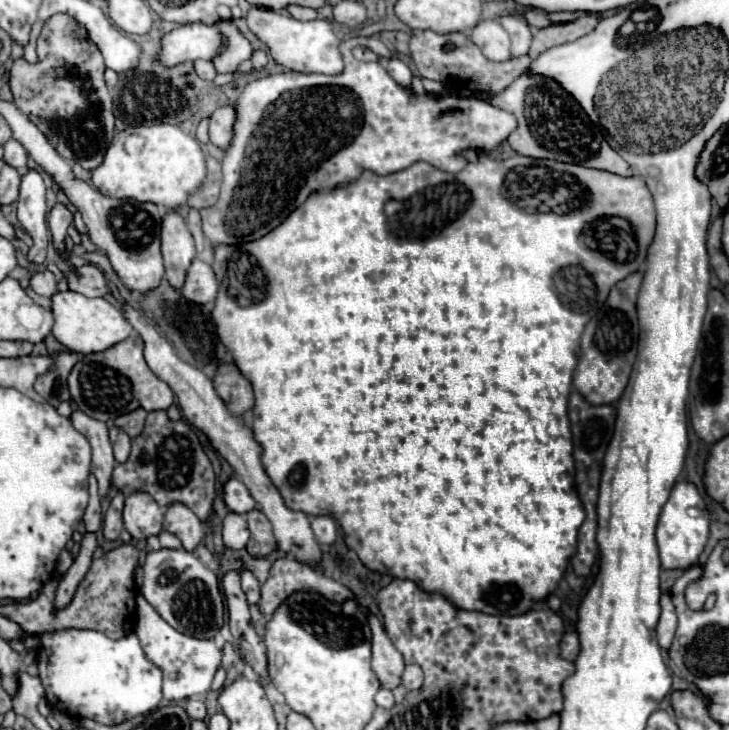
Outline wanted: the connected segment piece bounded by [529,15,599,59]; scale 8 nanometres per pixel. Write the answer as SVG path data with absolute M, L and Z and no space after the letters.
M583 15L571 23L563 23L563 25L549 25L543 27L535 33L531 49L529 49L529 57L535 59L541 51L547 51L559 43L569 43L575 41L587 33L591 33L597 27L599 19L595 15Z

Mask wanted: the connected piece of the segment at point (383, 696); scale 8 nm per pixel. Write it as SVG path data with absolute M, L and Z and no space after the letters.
M379 689L377 695L375 695L375 703L377 703L379 707L391 709L391 707L395 705L395 697L393 697L393 693L391 693L389 689Z

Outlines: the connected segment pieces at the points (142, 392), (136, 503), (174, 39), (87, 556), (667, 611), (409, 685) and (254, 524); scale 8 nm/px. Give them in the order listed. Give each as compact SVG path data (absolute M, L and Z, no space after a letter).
M131 335L129 339L121 341L121 345L105 349L105 353L83 355L69 375L69 391L77 407L99 421L117 419L119 415L125 415L137 407L157 411L173 405L173 391L145 363L143 341L139 335Z
M131 493L125 499L123 523L133 539L147 539L161 533L163 511L149 493Z
M191 23L183 25L161 39L159 61L163 65L179 65L183 61L213 59L225 49L225 39L215 25Z
M85 533L83 541L81 541L81 553L79 553L79 557L73 561L73 565L69 567L69 571L63 575L61 583L57 585L57 591L55 591L55 611L59 611L65 605L69 605L69 601L73 599L79 583L83 581L85 573L89 571L95 547L97 547L95 535L93 533Z
M661 595L659 605L661 605L661 615L657 623L657 641L663 649L669 649L675 637L675 629L677 629L677 615L675 615L675 607L669 595Z
M409 665L405 669L405 675L403 675L403 685L407 691L413 691L413 689L419 689L423 685L423 671L419 665Z
M253 509L247 513L247 523L249 523L251 539L245 549L251 557L267 557L273 549L277 549L277 541L273 537L271 523L259 509Z

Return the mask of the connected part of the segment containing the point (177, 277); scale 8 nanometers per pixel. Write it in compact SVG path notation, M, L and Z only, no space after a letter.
M167 211L163 217L161 251L165 261L165 277L175 291L181 291L187 269L195 259L195 243L185 221L175 211Z

